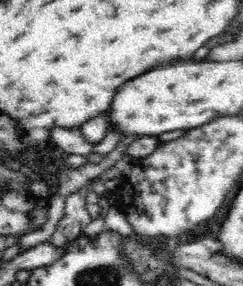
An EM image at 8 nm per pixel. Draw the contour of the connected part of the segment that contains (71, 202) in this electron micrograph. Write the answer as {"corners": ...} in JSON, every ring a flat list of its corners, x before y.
{"corners":[[88,188,79,190,66,198,64,215,57,223,55,232,51,234,47,243,55,247,64,247,65,242,77,238,92,218,86,208,86,195,91,191]]}

